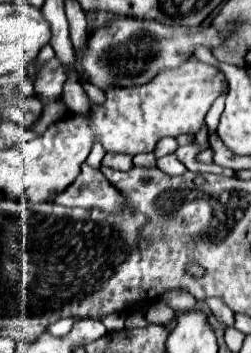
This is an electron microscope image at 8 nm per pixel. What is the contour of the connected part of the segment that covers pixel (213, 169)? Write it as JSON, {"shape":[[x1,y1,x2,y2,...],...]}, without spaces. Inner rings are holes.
{"shape":[[189,143,184,146,179,146,175,151,175,154,178,156,178,159,185,165,185,167,193,172,207,172,213,173,217,175,225,175,226,177,233,177,234,170,230,168,224,168,218,166,214,163,202,163,196,159,198,153,200,151,208,148,208,144,204,144,203,146,194,147,193,144]]}

